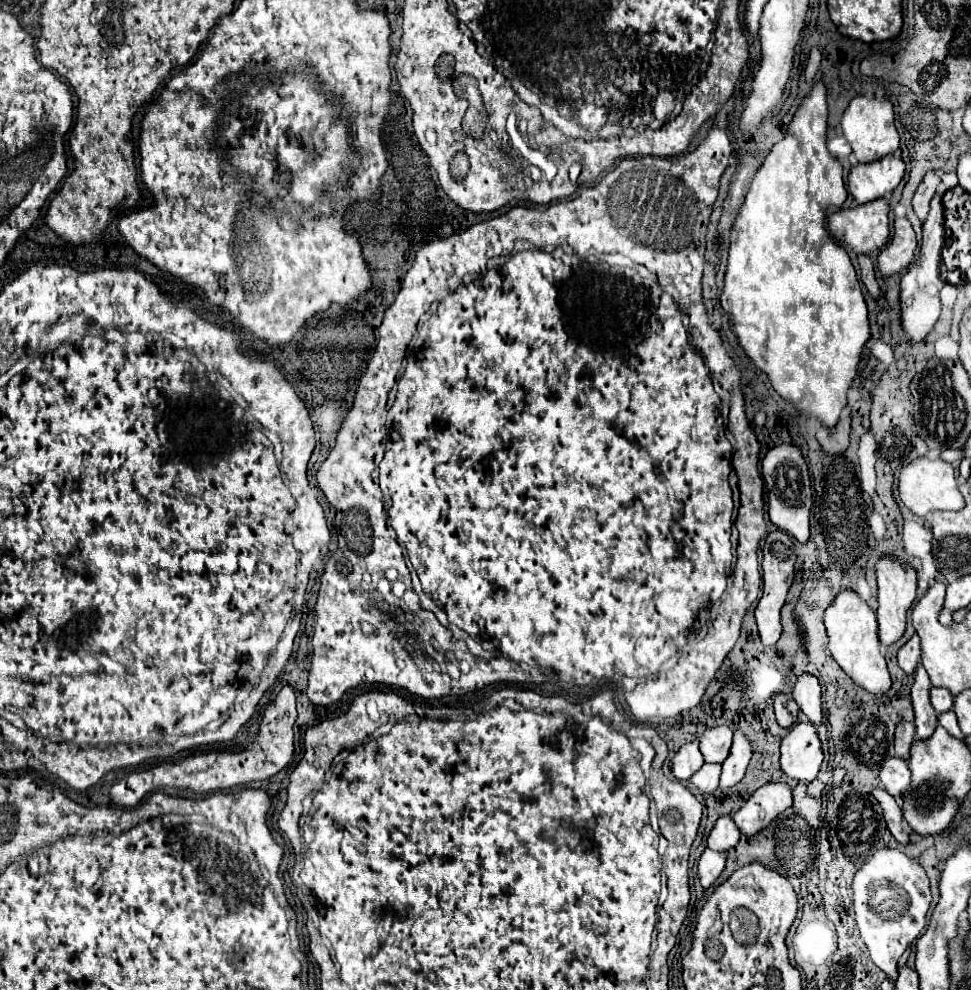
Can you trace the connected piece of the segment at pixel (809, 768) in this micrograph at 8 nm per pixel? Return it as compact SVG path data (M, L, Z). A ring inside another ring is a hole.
M812 722L794 724L782 738L780 768L788 778L810 782L818 776L824 752Z

